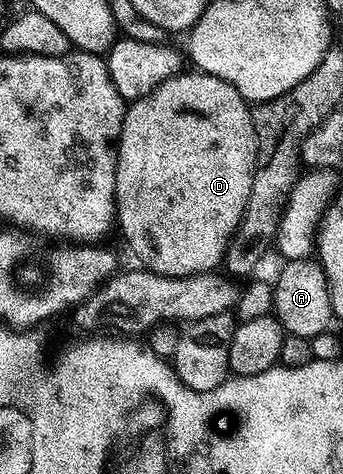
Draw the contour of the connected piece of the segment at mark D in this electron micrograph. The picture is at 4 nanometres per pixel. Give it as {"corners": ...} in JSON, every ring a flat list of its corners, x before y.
{"corners":[[199,70,181,71,179,74,172,76,166,82,162,82,150,94,146,94,142,98,131,101,127,105,124,113,124,121,122,122,122,134,120,135,120,144,116,148,116,218,115,223,120,224,120,232,124,235,126,243,132,247,132,252,141,260,143,267,150,272,157,272,162,276,197,276,200,272,210,272,221,267,224,251,228,249,228,243,232,240,232,235,236,233,238,222,242,218,242,214,246,210,246,198,250,198,250,182,254,182,254,170,256,169,256,124,252,120,253,109,250,107,249,101,242,98,242,94,238,94,238,90,234,90,234,86,230,86,230,82,226,82,217,76,211,76]]}

